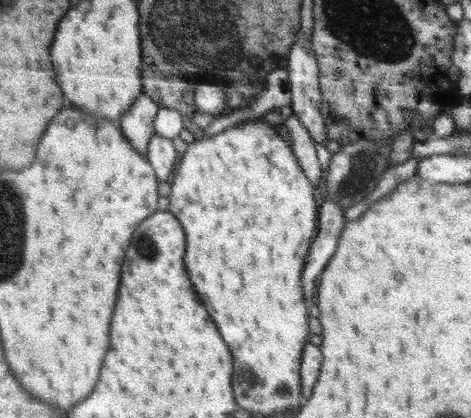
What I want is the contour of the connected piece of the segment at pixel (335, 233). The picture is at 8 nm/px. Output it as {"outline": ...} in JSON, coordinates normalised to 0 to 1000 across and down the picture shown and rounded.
{"outline":[[[709,478],[679,481],[675,548],[654,605],[654,627],[641,651],[641,684],[650,699],[650,722],[662,718],[671,670],[692,641],[696,622],[709,612],[718,572],[735,533],[730,505],[722,502],[722,493]]]}

